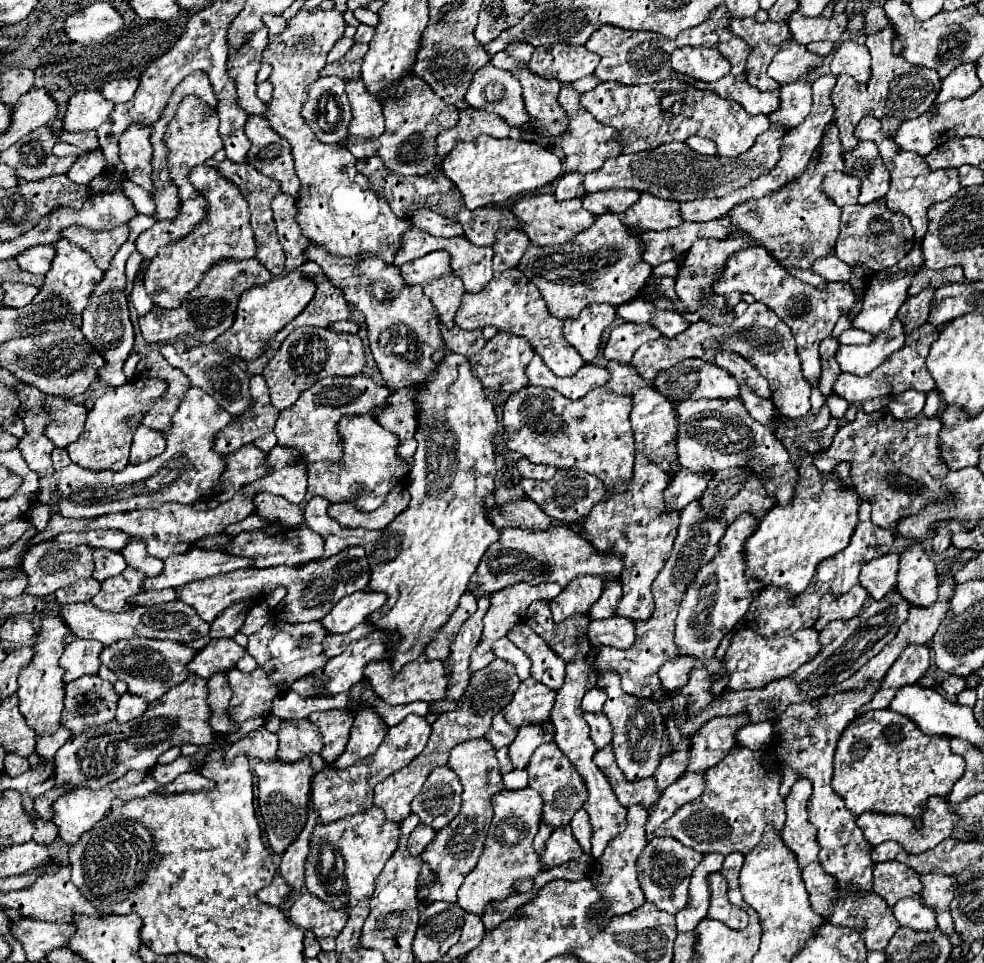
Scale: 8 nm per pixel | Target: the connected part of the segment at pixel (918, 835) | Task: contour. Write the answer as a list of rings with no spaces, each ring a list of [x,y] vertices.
[[[933,796],[927,802],[927,810],[921,816],[921,828],[915,826],[913,818],[905,818],[905,814],[875,814],[875,812],[865,812],[861,816],[857,816],[857,826],[863,830],[865,838],[869,840],[871,846],[879,846],[887,840],[899,842],[907,854],[921,854],[933,846],[937,846],[939,842],[943,842],[945,838],[951,836],[953,826],[957,824],[957,814],[951,810],[949,802],[941,796]]]

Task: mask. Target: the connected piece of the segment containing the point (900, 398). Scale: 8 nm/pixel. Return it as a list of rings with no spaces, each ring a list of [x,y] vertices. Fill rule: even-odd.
[[[905,392],[889,396],[889,410],[895,418],[913,418],[925,406],[925,396],[921,392]]]

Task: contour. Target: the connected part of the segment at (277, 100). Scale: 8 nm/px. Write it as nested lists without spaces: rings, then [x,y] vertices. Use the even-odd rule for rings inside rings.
[[[299,10],[287,28],[269,38],[263,52],[263,62],[273,66],[269,82],[273,84],[273,98],[267,104],[267,122],[281,134],[293,150],[295,172],[301,180],[301,192],[297,198],[297,222],[311,242],[323,246],[331,256],[343,258],[367,258],[377,256],[393,264],[393,254],[401,246],[401,234],[413,228],[409,220],[397,218],[383,196],[375,194],[367,178],[355,168],[357,160],[345,146],[323,144],[315,138],[313,130],[299,116],[307,98],[309,86],[319,78],[319,70],[325,66],[327,52],[343,36],[345,20],[337,10]]]

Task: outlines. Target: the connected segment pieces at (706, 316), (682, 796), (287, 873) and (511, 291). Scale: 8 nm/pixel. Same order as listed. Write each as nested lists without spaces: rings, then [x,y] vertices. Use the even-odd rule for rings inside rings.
[[[741,234],[741,238],[699,238],[697,242],[693,242],[693,248],[687,252],[685,256],[685,266],[679,270],[679,276],[675,278],[675,292],[677,298],[681,300],[681,304],[689,310],[689,312],[697,312],[701,316],[701,320],[705,322],[713,322],[713,324],[721,324],[721,326],[729,326],[735,320],[735,310],[729,310],[727,306],[727,298],[723,294],[713,294],[713,282],[721,276],[721,270],[725,270],[725,262],[729,260],[731,254],[741,252],[741,248],[749,248],[749,246],[757,246],[757,242],[753,242],[747,234]]]
[[[703,772],[701,774],[683,774],[673,786],[665,788],[659,796],[659,800],[651,806],[651,814],[645,824],[645,834],[647,838],[653,838],[653,832],[657,826],[661,826],[677,808],[683,804],[695,800],[703,792]]]
[[[309,804],[309,816],[305,822],[305,828],[301,830],[299,838],[289,844],[289,848],[285,850],[285,856],[281,856],[281,866],[279,872],[285,878],[285,882],[289,886],[293,886],[293,894],[297,894],[303,888],[303,866],[305,866],[305,858],[309,852],[309,840],[313,834],[313,828],[317,826],[317,814],[313,810],[313,806]]]
[[[517,268],[495,272],[493,278],[489,280],[489,286],[485,286],[485,290],[477,294],[465,294],[455,314],[455,324],[465,330],[495,326],[497,330],[525,336],[533,346],[533,350],[543,358],[543,362],[549,366],[549,370],[555,376],[573,376],[583,366],[581,356],[573,346],[569,346],[569,342],[563,336],[563,330],[561,330],[563,320],[549,314],[539,290]]]

